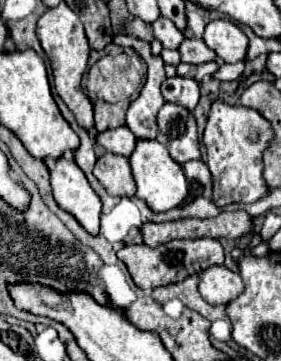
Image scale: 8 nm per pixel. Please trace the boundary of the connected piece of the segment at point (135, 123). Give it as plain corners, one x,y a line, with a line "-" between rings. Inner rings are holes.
118,34
118,36
114,36
114,44
134,48
148,64
148,80
146,80
140,96
130,104
130,108
126,112
126,126
132,130
132,134
136,138
156,138
156,134
158,134
156,114
164,104
162,92
160,92
160,86
166,80
164,60
160,56
152,54
152,48
148,42
138,40
134,36

